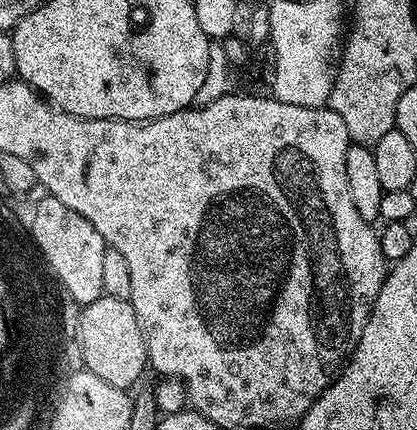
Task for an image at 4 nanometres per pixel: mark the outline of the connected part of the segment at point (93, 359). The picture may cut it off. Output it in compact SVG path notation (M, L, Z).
M104 294L100 299L84 304L80 308L77 317L77 340L82 347L84 370L95 373L95 377L101 378L102 381L107 381L107 385L115 385L126 389L132 388L141 379L139 378L140 375L147 371L145 338L141 332L139 321L135 317L135 309L127 299Z

